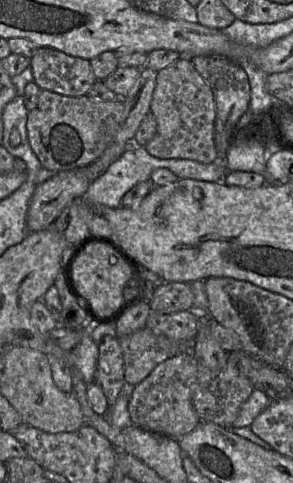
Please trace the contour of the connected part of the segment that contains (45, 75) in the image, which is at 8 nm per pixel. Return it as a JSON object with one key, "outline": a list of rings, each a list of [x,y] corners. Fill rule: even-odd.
{"outline":[[[41,47],[30,58],[33,82],[41,89],[65,96],[86,95],[96,77],[90,61],[51,47]]]}

